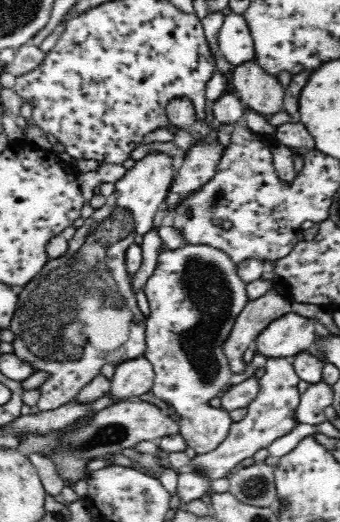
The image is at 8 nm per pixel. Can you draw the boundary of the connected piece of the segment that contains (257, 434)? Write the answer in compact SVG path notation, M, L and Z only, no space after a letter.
M267 357L264 367L266 373L258 380L259 392L254 402L248 407L248 415L231 425L223 444L219 444L213 452L195 455L185 468L178 470L180 474L183 474L183 470L194 472L198 476L208 478L210 482L215 482L219 478L227 478L227 474L234 472L239 462L255 456L261 448L267 448L277 438L289 434L295 428L297 424L293 415L300 404L301 395L297 388L300 378L294 371L293 357Z

